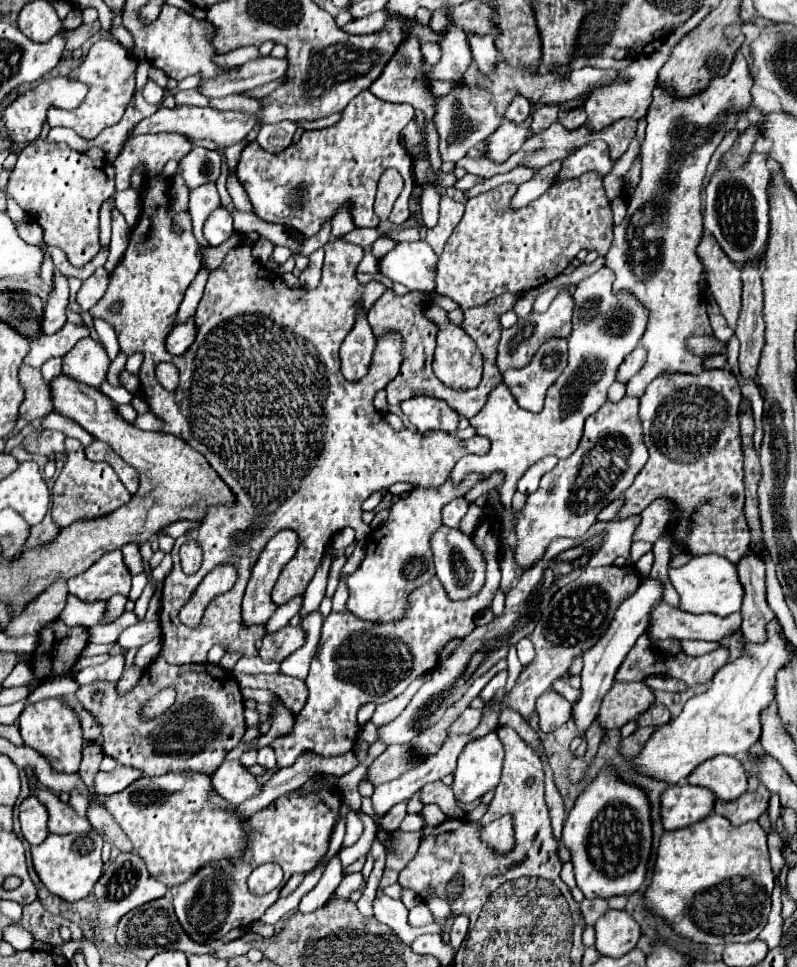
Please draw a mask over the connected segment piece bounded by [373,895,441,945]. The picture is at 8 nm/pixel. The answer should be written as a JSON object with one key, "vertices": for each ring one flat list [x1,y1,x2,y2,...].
{"vertices":[[379,895,379,897,375,899,375,903,373,903,373,913,375,913,377,921,389,925,405,945,411,945,413,939,417,939,417,937,423,935,423,933,441,931,439,925,427,925,427,927,423,927,423,929,409,925,409,921,407,921,409,909,403,905,403,901,391,899,391,897,387,897,387,895]]}

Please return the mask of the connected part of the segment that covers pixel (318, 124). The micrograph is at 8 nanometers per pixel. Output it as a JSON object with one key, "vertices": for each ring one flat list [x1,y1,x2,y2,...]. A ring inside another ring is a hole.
{"vertices":[[335,113,325,117,325,119,319,119,315,123,301,123,305,129,323,129,323,127,329,127,329,125,335,125,337,121,341,119,341,113]]}

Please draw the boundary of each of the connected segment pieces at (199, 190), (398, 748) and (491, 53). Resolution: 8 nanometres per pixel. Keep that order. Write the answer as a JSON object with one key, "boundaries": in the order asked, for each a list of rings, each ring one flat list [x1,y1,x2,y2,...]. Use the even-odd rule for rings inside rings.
{"boundaries":[[[205,183,189,191,189,213,193,217,193,231,195,231,195,237,199,239,200,246,210,246,209,243,205,243,201,227,203,227,205,219,209,217,209,213,215,211,219,205,221,203,219,203,215,183]],[[411,743,391,745,367,767,367,781,377,787,381,783,397,779,411,767,417,767,421,761,425,761,423,755,415,753,415,747]],[[469,35,469,45,473,51,473,59,477,67,487,73,495,69,495,63,499,63,499,49,495,47,495,35]]]}

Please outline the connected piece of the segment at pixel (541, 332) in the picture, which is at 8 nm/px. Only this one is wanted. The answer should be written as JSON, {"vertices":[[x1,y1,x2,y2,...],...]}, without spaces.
{"vertices":[[561,289,559,295,553,299,551,307,537,315,537,313,529,313,527,319,519,319,517,325,509,327,509,329,503,329,503,335,501,335,501,341,499,341,499,355,497,355,497,367,501,371,507,371,511,367,525,367,528,365,533,356,537,352,537,349,541,347,541,343,549,337,567,337,571,333,571,315,573,315,573,307,575,307,575,301,571,297,571,293,567,289]]}

